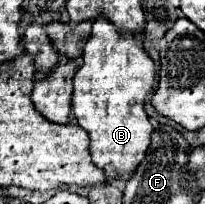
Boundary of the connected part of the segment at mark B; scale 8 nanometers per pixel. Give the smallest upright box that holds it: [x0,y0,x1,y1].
[72,18,156,180]

